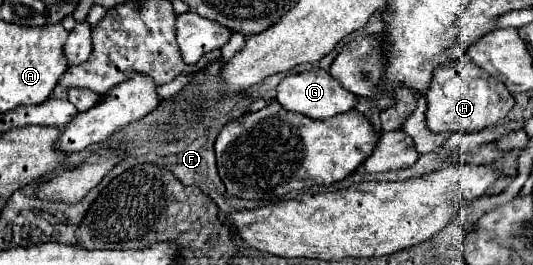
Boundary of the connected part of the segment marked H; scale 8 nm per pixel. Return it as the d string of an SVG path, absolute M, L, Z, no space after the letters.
M468 58L464 60L448 60L440 64L426 92L428 110L426 110L426 126L430 132L454 134L454 132L480 132L488 126L498 124L506 114L514 108L514 98L502 86L502 82L490 78L484 70L478 70Z

